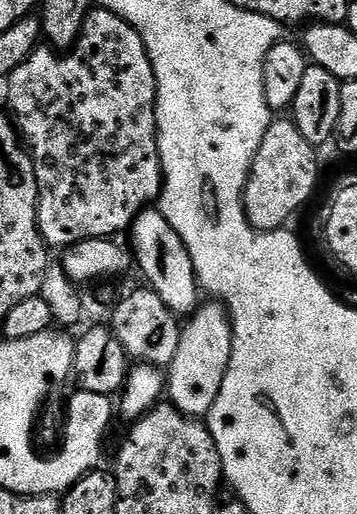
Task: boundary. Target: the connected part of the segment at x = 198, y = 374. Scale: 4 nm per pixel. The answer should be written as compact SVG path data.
M220 302L202 303L192 316L184 321L179 351L167 369L167 400L174 404L184 416L194 418L208 417L211 406L215 406L215 398L219 398L219 390L223 390L223 378L227 378L227 370L231 366L233 350L233 321L229 319L229 311Z

